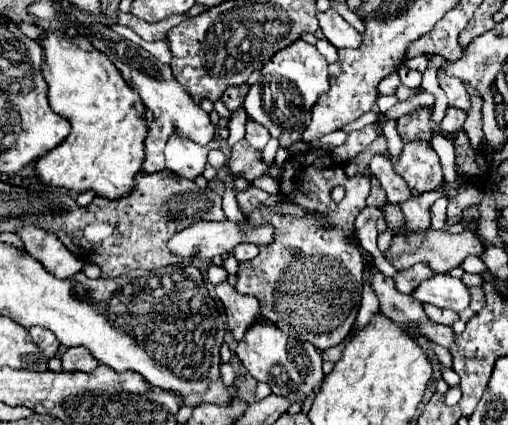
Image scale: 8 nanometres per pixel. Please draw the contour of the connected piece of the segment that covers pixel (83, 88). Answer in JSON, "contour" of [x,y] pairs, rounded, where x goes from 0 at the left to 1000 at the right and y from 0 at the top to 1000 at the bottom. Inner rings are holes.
{"contour":[[[91,75],[83,85],[87,151],[83,179],[94,198],[98,254],[142,292],[142,311],[71,381],[71,405],[87,433],[130,447],[185,447],[205,466],[236,466],[264,442],[264,419],[280,405],[287,278],[283,245],[224,165],[209,127],[189,118],[173,89]]]}

